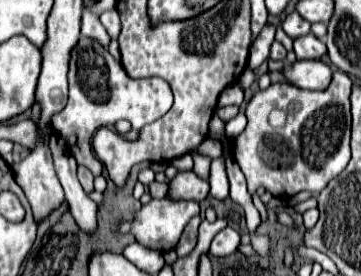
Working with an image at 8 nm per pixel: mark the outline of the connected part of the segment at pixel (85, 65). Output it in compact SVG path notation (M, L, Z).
M79 38L75 48L71 50L69 60L69 102L61 112L57 112L51 118L51 128L65 140L73 138L77 150L71 152L75 152L77 164L87 166L93 172L93 176L101 176L103 162L95 156L91 146L91 138L97 132L97 128L117 124L119 120L127 120L133 130L141 130L145 124L151 124L157 118L161 118L171 108L171 104L173 94L165 80L131 80L107 48L97 44L97 40Z

